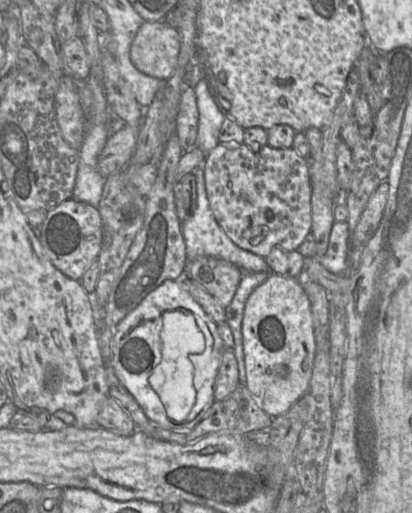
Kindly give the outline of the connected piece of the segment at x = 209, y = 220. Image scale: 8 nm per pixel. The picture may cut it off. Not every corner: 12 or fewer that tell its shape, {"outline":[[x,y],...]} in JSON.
{"outline":[[203,164],[197,207],[182,222],[187,261],[214,256],[244,272],[266,271],[265,258],[237,246],[217,223]]}

